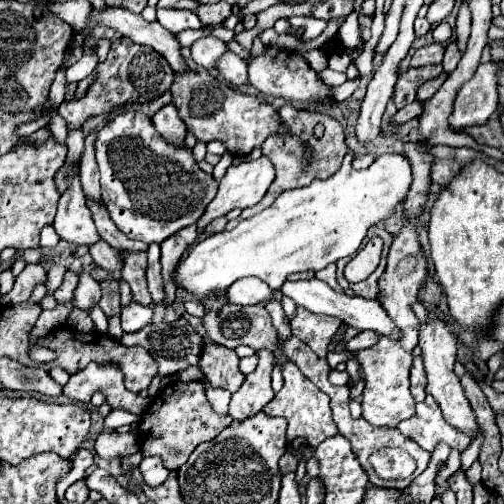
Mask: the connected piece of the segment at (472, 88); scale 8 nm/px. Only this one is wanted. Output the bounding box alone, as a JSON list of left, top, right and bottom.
[449,63,499,129]

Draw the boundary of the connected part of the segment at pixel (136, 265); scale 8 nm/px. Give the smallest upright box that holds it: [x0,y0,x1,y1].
[123,253,151,305]

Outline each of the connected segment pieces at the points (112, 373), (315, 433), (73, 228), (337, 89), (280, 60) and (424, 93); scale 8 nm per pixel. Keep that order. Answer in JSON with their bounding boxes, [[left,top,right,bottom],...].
[[63,363,151,415],[263,359,337,447],[55,165,99,245],[331,79,359,103],[247,47,333,105],[417,73,447,99]]

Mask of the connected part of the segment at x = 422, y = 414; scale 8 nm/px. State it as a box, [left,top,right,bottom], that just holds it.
[397,395,471,453]

